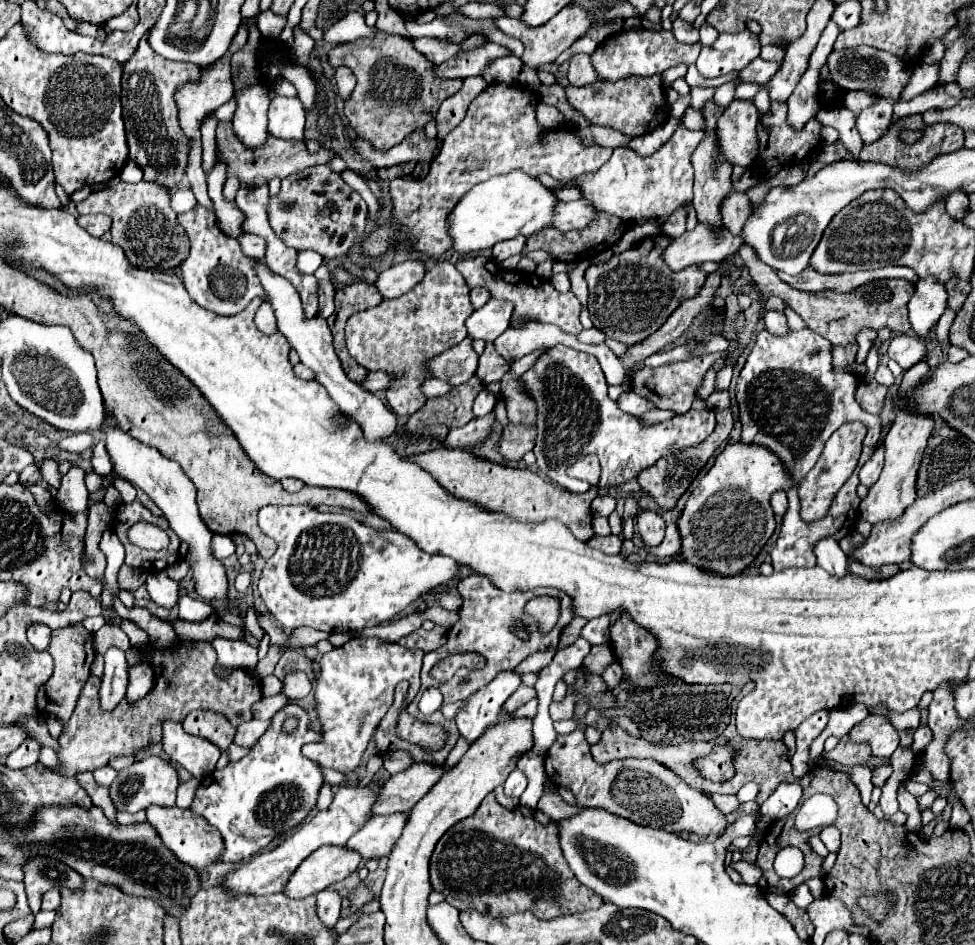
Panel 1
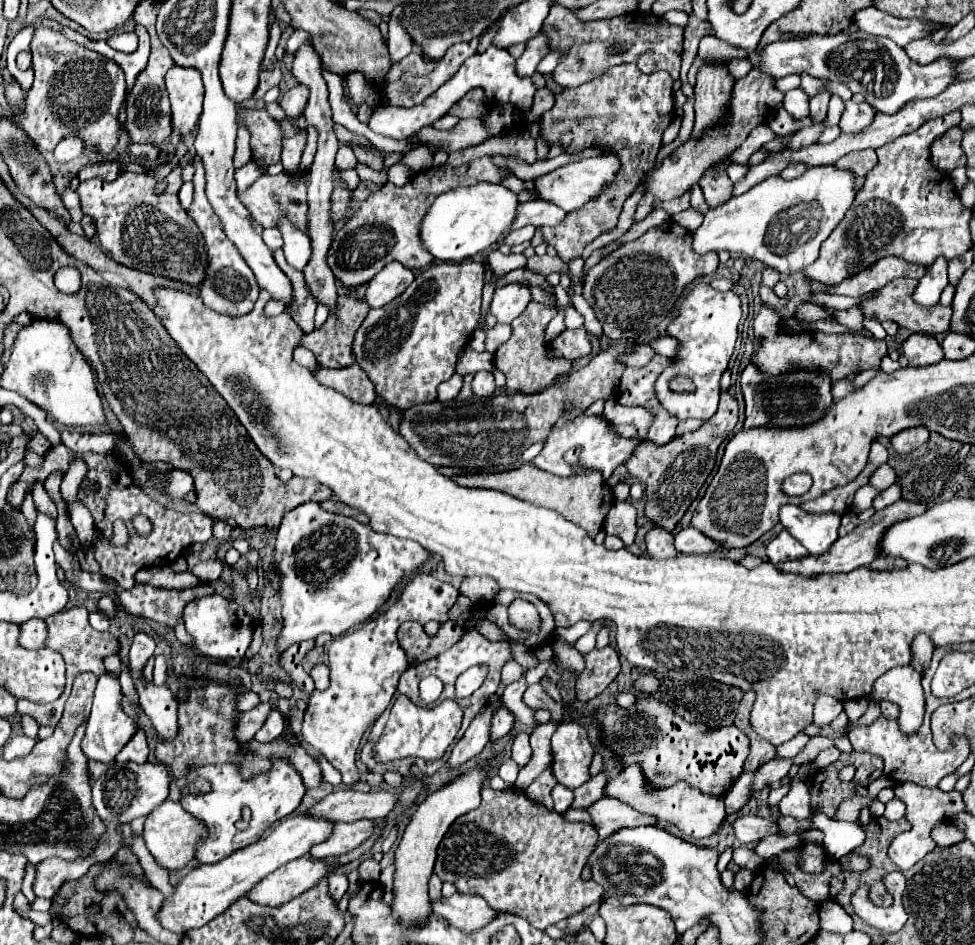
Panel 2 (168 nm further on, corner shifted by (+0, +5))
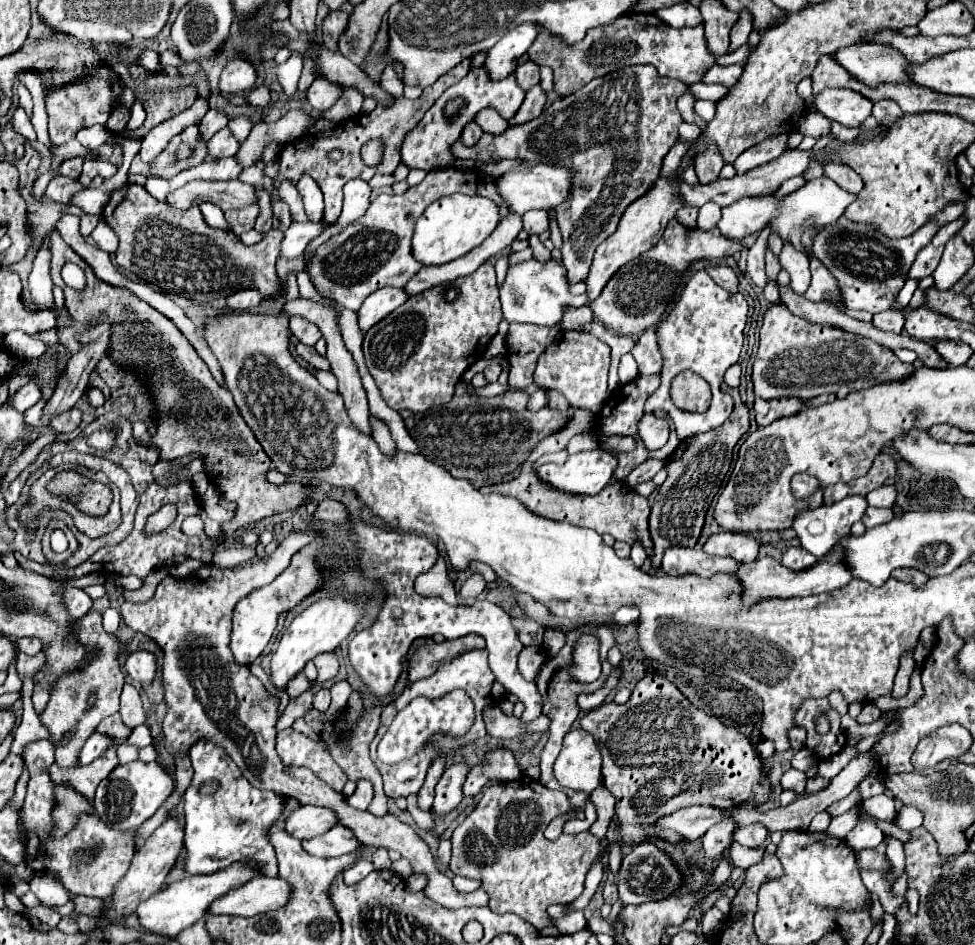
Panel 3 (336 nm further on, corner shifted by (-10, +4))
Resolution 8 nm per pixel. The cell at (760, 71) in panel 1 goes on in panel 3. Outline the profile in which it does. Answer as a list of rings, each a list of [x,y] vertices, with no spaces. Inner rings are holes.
[[[862,43],[858,47],[850,45],[840,49],[834,57],[846,71],[850,71],[850,75],[870,87],[882,81],[910,83],[904,73],[904,65],[908,61],[890,47],[876,43]]]

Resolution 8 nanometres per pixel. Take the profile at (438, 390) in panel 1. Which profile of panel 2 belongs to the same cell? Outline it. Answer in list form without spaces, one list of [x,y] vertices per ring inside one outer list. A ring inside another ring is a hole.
[[[454,374],[452,378],[448,378],[446,382],[442,382],[438,386],[438,400],[440,402],[448,402],[448,400],[454,400],[456,394],[460,392],[462,388],[462,376],[460,374]]]

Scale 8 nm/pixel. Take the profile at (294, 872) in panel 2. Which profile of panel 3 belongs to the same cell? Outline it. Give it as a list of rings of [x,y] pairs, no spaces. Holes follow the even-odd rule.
[[[256,877],[250,883],[222,895],[210,903],[210,915],[236,915],[236,917],[254,917],[272,909],[286,905],[290,895],[290,885],[282,877]]]

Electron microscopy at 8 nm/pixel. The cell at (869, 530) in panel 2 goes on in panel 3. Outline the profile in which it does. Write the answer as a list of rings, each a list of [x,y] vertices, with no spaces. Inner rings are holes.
[[[834,551],[828,553],[826,557],[822,557],[814,567],[806,569],[806,571],[790,571],[786,569],[780,561],[772,559],[772,557],[764,557],[764,559],[756,559],[754,563],[742,565],[736,571],[736,579],[742,583],[742,595],[744,595],[744,607],[750,607],[752,603],[758,603],[762,599],[790,599],[790,597],[806,597],[806,595],[818,595],[818,593],[826,593],[826,591],[834,591],[844,587],[848,581],[852,581],[852,575],[848,571],[848,567],[842,561],[842,553]]]

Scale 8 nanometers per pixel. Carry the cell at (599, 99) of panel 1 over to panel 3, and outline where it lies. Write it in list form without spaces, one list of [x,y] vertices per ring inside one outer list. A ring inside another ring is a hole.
[[[630,65],[610,75],[592,79],[576,93],[552,103],[546,111],[542,111],[540,117],[518,127],[508,127],[506,135],[484,133],[482,139],[474,145],[476,159],[480,161],[522,159],[534,165],[550,163],[574,171],[574,187],[570,187],[570,199],[566,199],[562,207],[556,207],[558,225],[562,231],[562,263],[568,269],[570,285],[580,283],[588,277],[596,247],[616,231],[626,207],[646,195],[650,187],[654,187],[660,175],[662,159],[678,141],[678,127],[682,123],[682,117],[676,109],[676,99],[684,91],[686,85],[682,81],[660,77],[650,65]]]

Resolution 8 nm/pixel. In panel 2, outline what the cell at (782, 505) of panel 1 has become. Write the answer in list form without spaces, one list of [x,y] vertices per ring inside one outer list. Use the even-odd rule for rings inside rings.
[[[784,504],[780,508],[780,522],[810,554],[824,554],[838,538],[840,516],[832,512],[808,514],[798,506]]]

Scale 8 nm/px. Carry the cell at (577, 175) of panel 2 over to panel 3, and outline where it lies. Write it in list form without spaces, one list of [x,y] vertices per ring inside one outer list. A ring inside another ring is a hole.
[[[518,163],[512,171],[506,171],[496,179],[496,189],[500,197],[510,207],[510,211],[518,215],[524,215],[528,209],[540,209],[540,207],[552,209],[560,205],[568,197],[570,185],[572,185],[572,173],[568,169],[552,165],[536,165],[532,169],[530,163]]]

